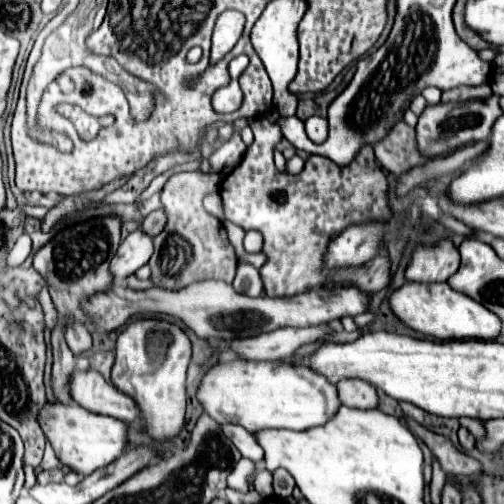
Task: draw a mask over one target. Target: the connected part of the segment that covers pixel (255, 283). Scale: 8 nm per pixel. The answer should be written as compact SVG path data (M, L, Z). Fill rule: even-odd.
M248 262L238 264L238 272L236 272L232 286L236 292L246 294L246 296L260 296L262 294L262 278L260 278L258 270Z

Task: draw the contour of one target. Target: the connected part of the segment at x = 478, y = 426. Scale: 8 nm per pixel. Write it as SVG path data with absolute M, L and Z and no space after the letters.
M460 418L458 422L460 422L460 426L468 428L468 432L470 432L472 436L476 436L476 438L484 434L484 428L482 428L482 422L480 422L480 420L474 420L474 418Z

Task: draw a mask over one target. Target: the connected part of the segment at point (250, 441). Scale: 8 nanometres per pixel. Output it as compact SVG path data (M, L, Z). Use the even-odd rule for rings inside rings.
M224 424L222 426L224 434L232 440L232 444L240 450L240 454L252 462L260 462L264 452L260 450L260 444L256 444L256 436L250 434L248 430L244 430L242 426L236 424Z

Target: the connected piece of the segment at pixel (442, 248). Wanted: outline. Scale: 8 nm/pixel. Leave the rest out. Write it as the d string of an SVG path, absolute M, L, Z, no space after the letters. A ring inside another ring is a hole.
M450 240L434 248L418 246L406 268L406 280L412 282L446 282L460 268L460 254Z

